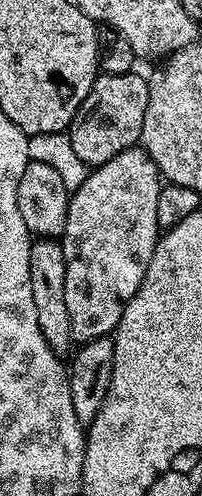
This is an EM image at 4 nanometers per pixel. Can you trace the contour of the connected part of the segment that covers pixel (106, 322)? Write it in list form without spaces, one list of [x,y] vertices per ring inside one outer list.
[[[136,145],[94,168],[70,196],[61,242],[65,253],[65,305],[69,308],[71,338],[76,344],[111,335],[121,321],[125,305],[137,293],[155,246],[159,244],[157,197],[160,186],[161,176],[154,161],[142,146]]]

